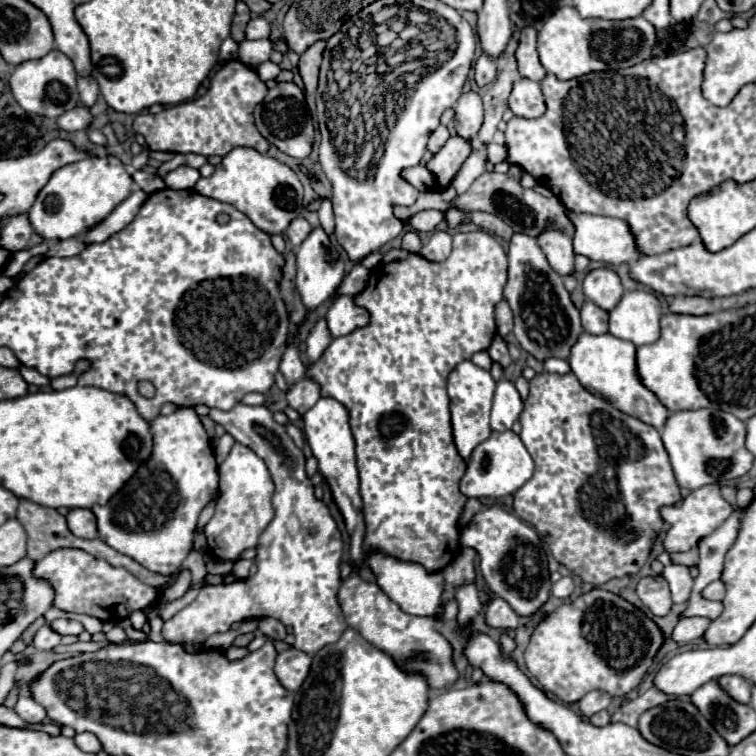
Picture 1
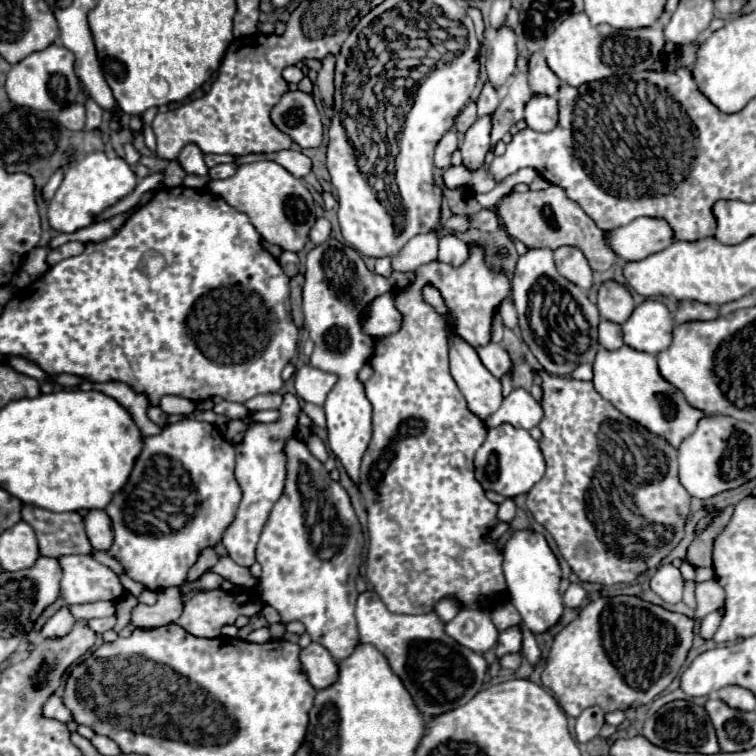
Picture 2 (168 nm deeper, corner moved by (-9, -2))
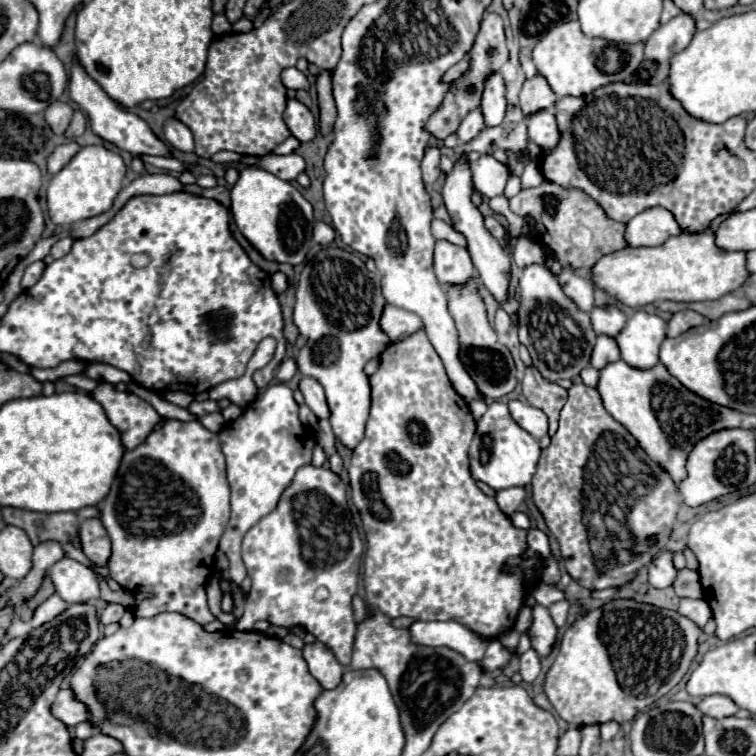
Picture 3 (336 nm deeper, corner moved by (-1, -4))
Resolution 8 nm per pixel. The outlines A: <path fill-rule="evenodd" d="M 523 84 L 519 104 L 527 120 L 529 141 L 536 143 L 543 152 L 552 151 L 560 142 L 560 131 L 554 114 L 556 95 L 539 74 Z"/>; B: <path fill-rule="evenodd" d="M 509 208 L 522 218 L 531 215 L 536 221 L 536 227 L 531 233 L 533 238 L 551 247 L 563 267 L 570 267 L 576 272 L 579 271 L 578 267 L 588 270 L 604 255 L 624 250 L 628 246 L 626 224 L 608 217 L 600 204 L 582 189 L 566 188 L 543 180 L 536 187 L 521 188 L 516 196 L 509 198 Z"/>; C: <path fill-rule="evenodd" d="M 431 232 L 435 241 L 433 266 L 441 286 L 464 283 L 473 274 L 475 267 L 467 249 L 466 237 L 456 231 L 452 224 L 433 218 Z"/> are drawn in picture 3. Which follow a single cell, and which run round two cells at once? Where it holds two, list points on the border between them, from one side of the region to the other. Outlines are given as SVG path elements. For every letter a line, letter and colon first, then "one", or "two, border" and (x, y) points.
A: two, border (553, 111), (550, 109), (538, 110), (526, 119)
B: one
C: two, border (437, 240), (449, 240), (466, 248)

